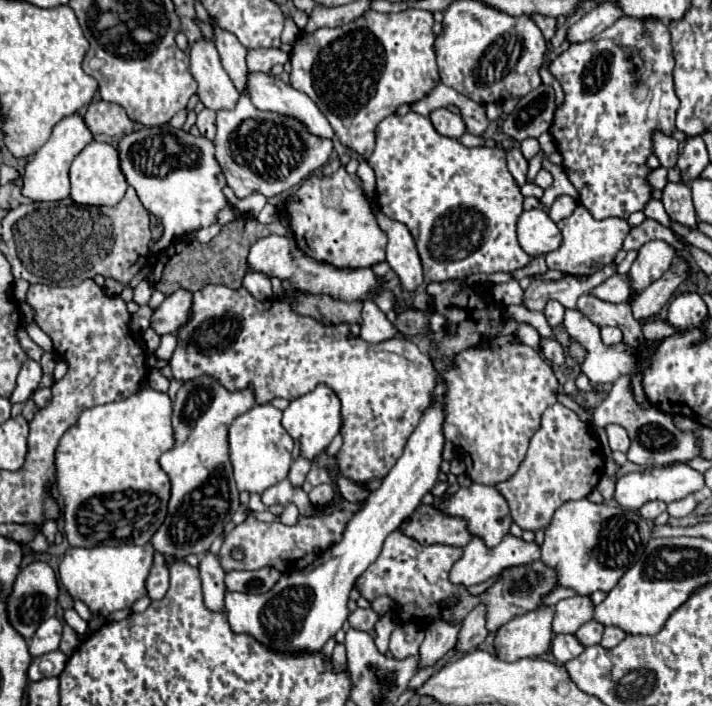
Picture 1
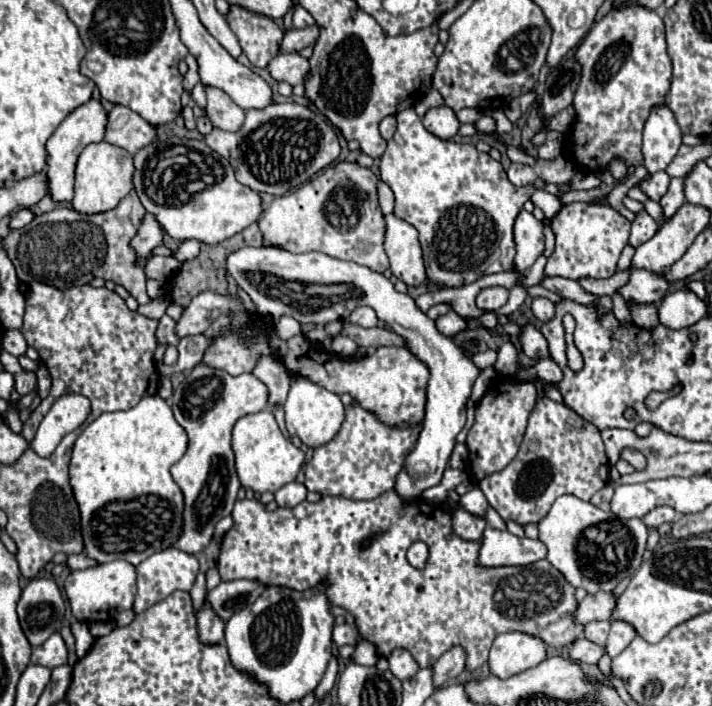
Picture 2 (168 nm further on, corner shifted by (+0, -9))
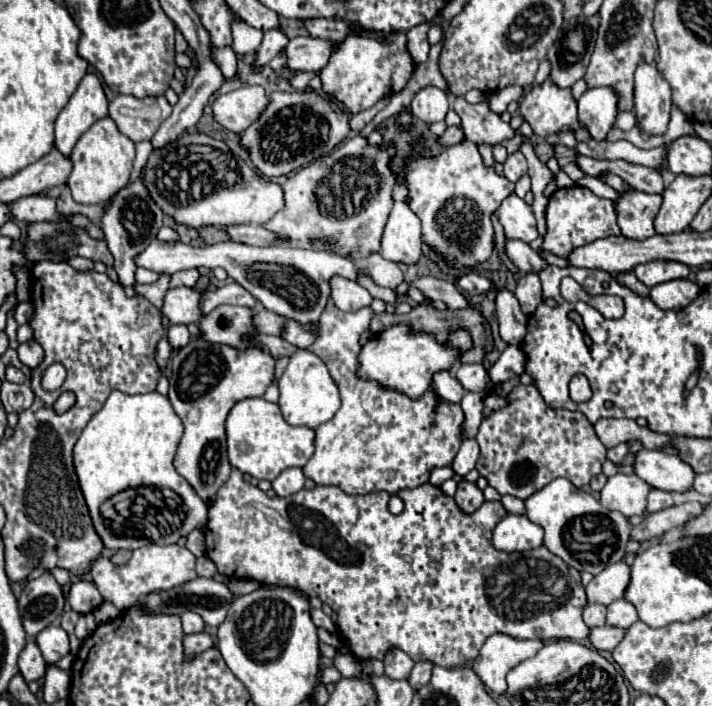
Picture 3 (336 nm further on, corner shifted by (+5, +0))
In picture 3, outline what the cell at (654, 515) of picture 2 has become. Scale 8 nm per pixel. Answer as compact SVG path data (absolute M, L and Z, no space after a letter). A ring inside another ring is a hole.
M650 490L648 494L648 512L658 512L658 510L664 510L664 508L670 508L674 504L672 500L672 494L670 492L664 492L664 490Z

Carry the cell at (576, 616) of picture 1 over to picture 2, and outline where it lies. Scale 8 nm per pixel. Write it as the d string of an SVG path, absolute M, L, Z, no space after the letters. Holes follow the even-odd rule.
M599 591L595 597L587 595L575 609L573 619L579 625L587 625L591 621L607 621L615 607L615 599L611 593Z

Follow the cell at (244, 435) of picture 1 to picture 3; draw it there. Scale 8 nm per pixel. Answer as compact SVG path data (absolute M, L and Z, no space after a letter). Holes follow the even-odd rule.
M246 398L236 402L226 418L226 436L230 464L258 480L264 478L272 482L286 468L302 468L314 454L314 430L308 426L290 426L282 418L278 404L264 398Z

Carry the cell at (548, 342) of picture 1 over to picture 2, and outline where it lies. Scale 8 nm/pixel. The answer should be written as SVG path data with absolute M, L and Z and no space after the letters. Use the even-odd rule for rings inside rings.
M527 325L521 333L521 345L523 345L523 353L529 355L531 359L549 359L549 351L547 351L547 341L543 339L541 331L537 331L533 325Z

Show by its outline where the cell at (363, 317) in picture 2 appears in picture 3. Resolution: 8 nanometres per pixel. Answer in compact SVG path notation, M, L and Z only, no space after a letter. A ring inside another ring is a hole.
M330 278L330 296L340 310L352 312L372 304L372 296L366 288L358 286L354 280L348 278Z

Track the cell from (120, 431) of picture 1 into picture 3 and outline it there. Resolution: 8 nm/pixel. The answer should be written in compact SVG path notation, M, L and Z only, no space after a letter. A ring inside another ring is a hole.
M114 390L100 412L82 430L74 446L74 468L82 494L86 498L94 528L100 534L106 548L136 550L152 542L166 546L176 544L182 536L188 536L194 528L204 530L208 506L198 498L196 490L174 468L176 448L182 438L182 420L176 416L170 400L158 392L148 394L124 394Z

